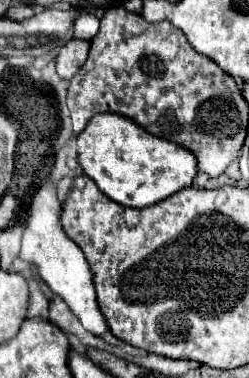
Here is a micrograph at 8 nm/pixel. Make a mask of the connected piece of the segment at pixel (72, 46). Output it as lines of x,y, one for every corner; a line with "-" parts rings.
71,38
65,46
61,46
55,62
57,62
57,74
65,80
71,80
75,72
79,72
79,66
87,60
89,54
89,42
81,38

